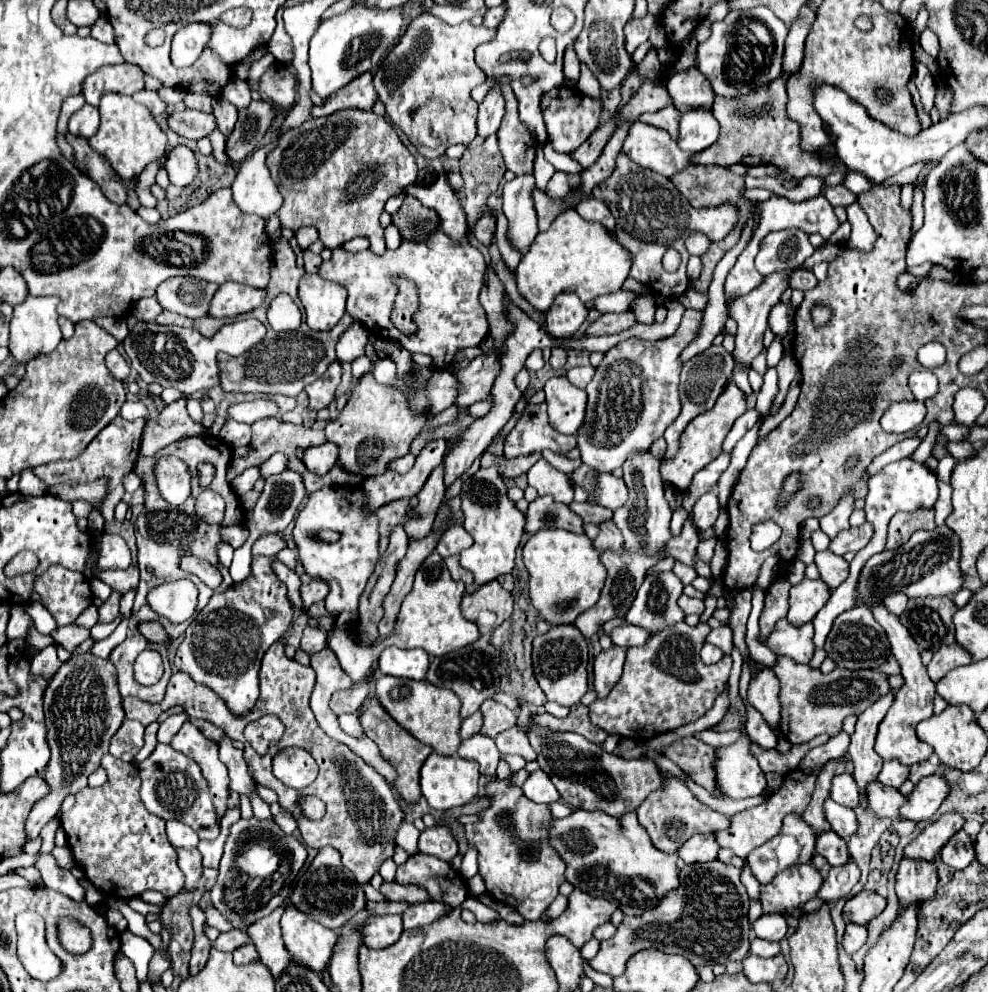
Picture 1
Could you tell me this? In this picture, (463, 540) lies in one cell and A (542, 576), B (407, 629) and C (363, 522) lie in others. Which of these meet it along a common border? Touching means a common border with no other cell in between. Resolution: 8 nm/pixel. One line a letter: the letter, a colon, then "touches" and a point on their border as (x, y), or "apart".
A: apart
B: touches (439, 554)
C: apart

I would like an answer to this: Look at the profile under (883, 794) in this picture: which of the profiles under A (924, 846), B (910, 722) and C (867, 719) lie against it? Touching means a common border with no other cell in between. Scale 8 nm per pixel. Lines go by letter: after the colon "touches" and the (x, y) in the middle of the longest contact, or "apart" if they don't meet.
A: apart
B: apart
C: touches (867, 793)

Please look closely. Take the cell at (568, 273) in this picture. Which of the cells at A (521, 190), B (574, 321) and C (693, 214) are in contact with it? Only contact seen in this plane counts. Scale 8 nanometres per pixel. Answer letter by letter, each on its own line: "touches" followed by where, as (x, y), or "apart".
A: touches (531, 243)
B: touches (566, 292)
C: touches (626, 249)

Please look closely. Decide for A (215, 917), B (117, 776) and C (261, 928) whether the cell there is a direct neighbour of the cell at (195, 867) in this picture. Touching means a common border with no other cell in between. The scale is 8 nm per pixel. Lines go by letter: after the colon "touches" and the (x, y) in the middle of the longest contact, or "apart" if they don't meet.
A: apart
B: touches (180, 870)
C: apart

